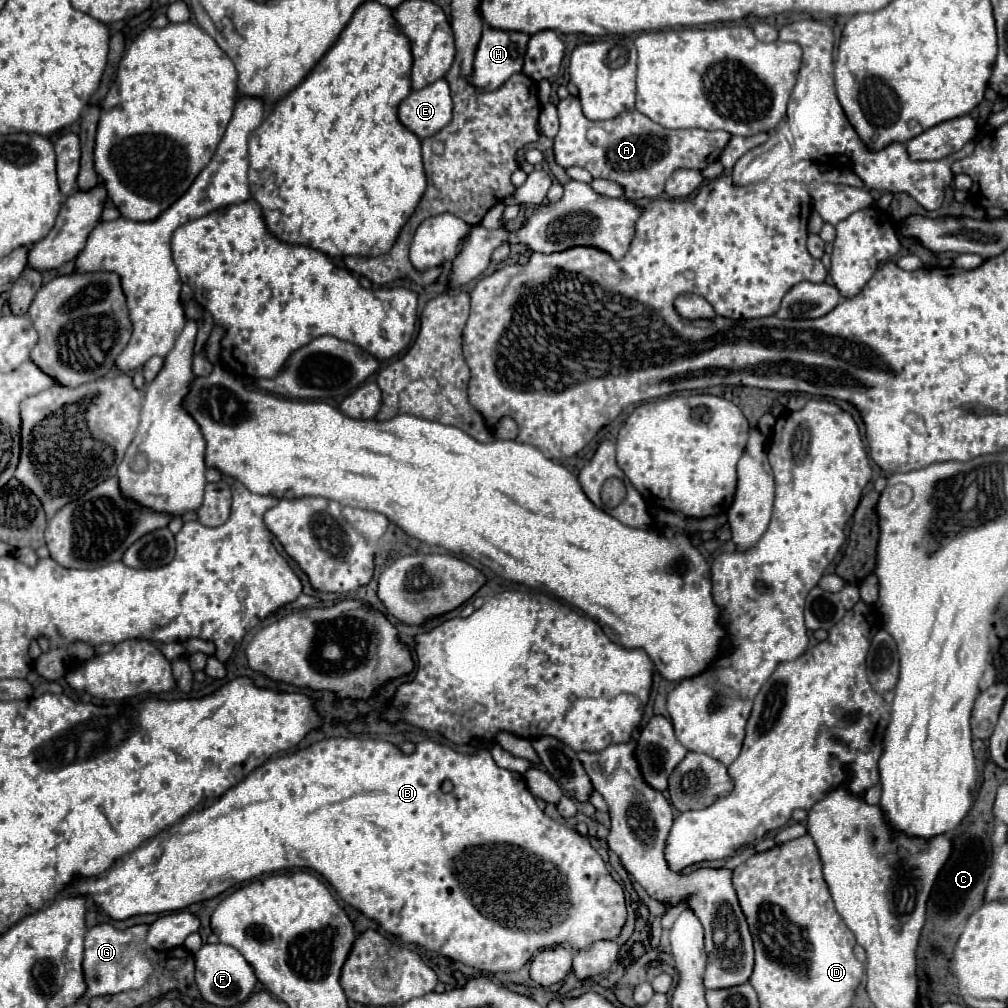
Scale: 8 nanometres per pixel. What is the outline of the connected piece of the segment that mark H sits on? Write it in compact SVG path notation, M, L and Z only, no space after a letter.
M484 27L482 39L478 43L478 49L476 49L474 67L472 67L472 73L468 75L468 85L474 87L476 91L496 91L496 89L500 89L514 73L522 71L524 55L526 55L526 43L528 43L526 33L518 33L518 31L510 33L510 31Z

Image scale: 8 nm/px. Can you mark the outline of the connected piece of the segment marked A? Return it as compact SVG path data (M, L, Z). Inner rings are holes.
M566 97L558 103L558 119L560 119L560 131L554 137L554 159L560 167L584 167L590 171L594 179L608 179L624 187L624 199L638 201L644 197L660 197L664 193L666 179L676 169L706 169L710 163L718 161L726 143L730 141L730 133L726 131L706 131L706 129L666 129L654 121L650 121L646 115L638 111L626 111L614 119L608 121L590 121L582 115L580 101L576 97Z

